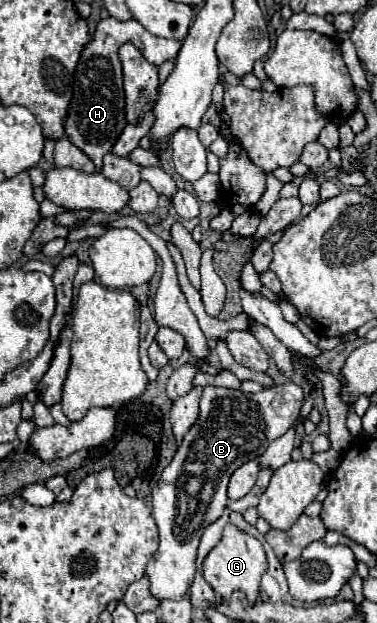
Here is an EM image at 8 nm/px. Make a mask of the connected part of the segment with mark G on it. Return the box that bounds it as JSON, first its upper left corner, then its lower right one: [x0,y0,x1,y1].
[204,524,268,602]

